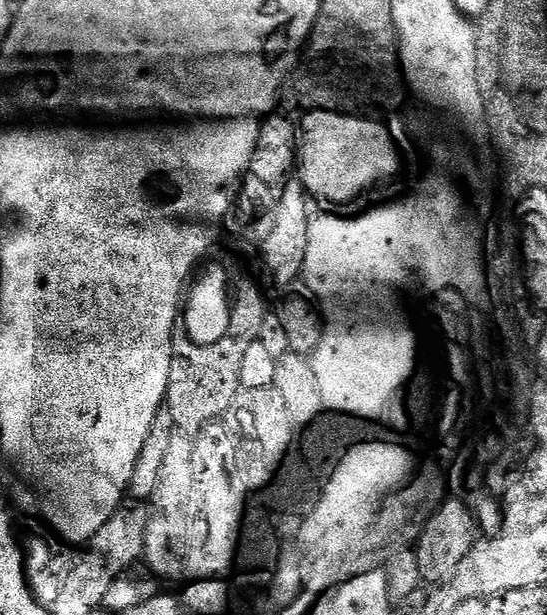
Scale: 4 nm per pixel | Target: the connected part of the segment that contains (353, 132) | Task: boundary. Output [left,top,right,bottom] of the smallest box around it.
[297,110,401,208]

